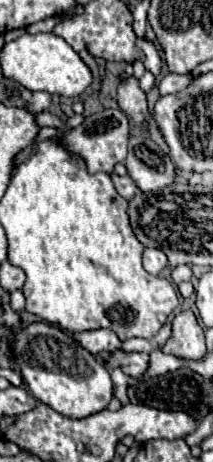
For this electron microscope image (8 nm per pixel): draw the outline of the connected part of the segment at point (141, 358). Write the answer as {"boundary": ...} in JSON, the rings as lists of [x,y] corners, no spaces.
{"boundary":[[[116,351],[112,357],[108,355],[100,355],[98,359],[108,359],[108,367],[120,367],[126,375],[140,379],[146,369],[148,369],[148,353],[124,353],[124,351]]]}

